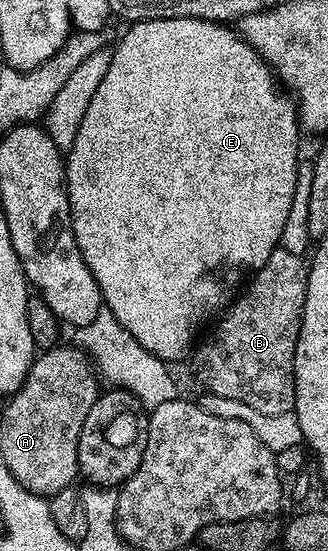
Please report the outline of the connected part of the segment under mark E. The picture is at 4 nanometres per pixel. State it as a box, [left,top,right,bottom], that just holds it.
[66,16,301,362]

